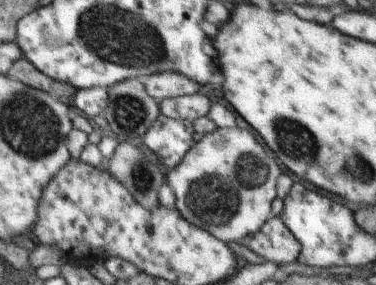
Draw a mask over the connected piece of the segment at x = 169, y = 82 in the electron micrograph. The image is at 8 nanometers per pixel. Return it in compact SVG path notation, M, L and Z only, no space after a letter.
M154 73L143 79L148 95L157 102L163 99L174 99L199 91L204 85L198 85L194 79L184 77L180 73Z

